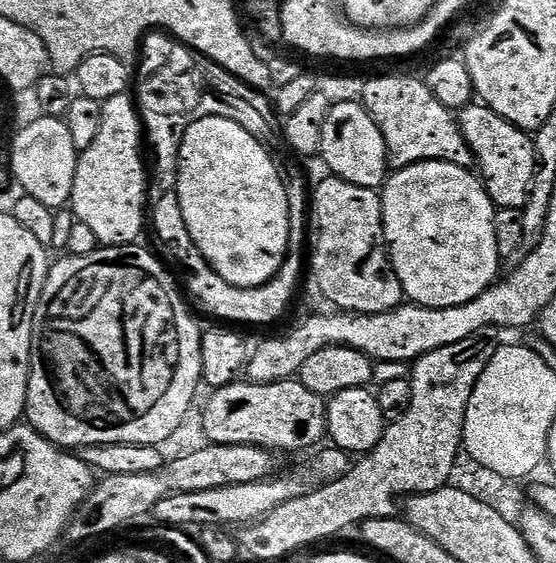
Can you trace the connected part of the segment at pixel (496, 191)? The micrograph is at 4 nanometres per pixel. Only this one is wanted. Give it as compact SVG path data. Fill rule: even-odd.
M482 107L480 111L473 125L467 128L467 139L473 149L476 167L481 167L479 179L497 208L522 209L531 194L537 169L533 136L495 114L495 110Z

